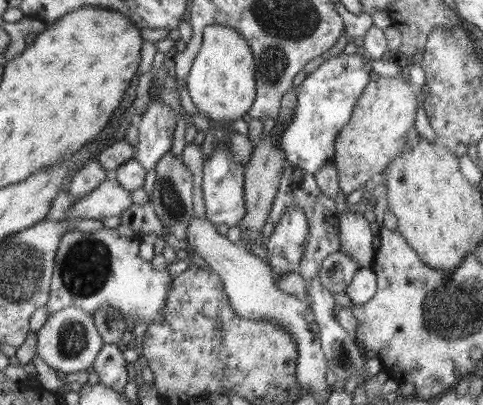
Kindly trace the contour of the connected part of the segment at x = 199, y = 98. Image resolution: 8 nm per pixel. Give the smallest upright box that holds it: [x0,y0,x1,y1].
[187,25,256,120]

